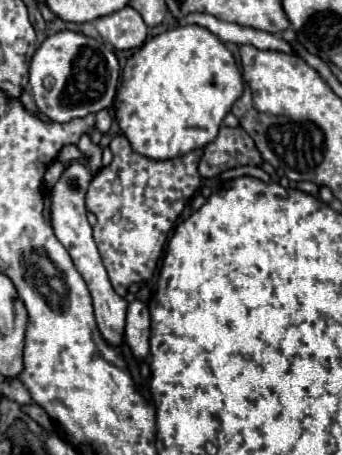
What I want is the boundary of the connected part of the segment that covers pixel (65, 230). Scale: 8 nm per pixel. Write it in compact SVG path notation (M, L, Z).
M73 160L71 164L65 166L61 178L57 180L57 184L51 188L49 198L51 198L51 226L55 236L59 238L59 242L67 248L77 272L83 276L91 298L93 298L93 308L95 308L95 318L97 318L97 326L103 334L103 338L113 344L119 346L123 342L123 332L125 332L125 314L127 314L127 302L113 290L107 270L101 262L101 256L97 252L97 244L93 240L93 230L91 224L87 222L87 210L85 210L85 194L89 188L93 174L91 170L79 162Z

